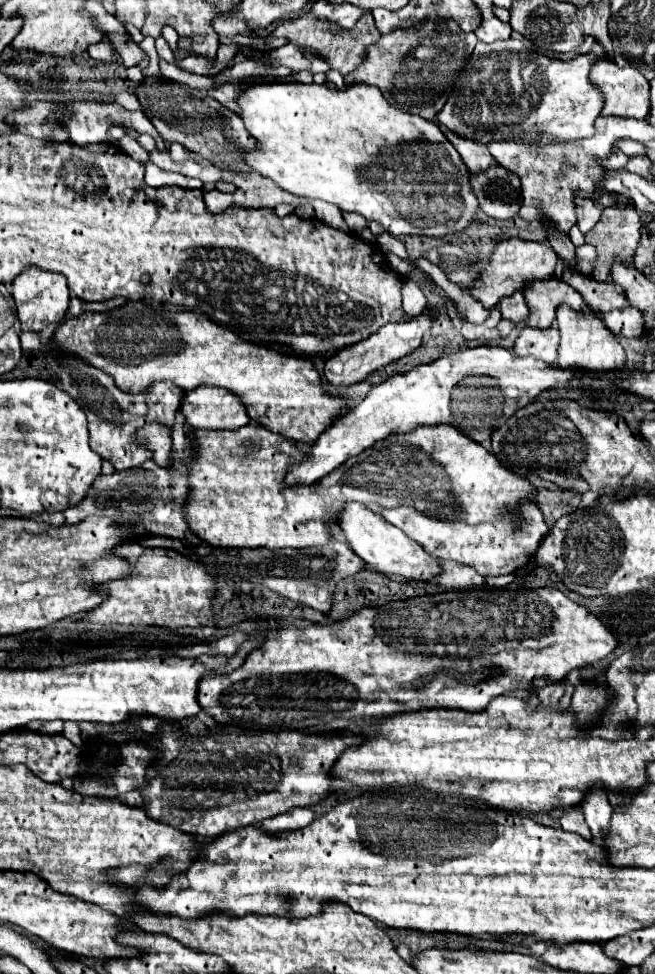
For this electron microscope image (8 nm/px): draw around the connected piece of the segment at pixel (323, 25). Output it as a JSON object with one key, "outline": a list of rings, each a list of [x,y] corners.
{"outline":[[[307,13],[287,24],[285,37],[296,45],[298,45],[299,42],[299,48],[305,48],[305,50],[309,50],[311,54],[323,58],[333,70],[337,70],[337,72],[341,72],[343,76],[347,76],[347,74],[351,74],[351,72],[355,70],[355,66],[363,60],[363,54],[365,54],[365,50],[367,50],[367,40],[369,40],[369,44],[371,44],[371,42],[375,42],[375,40],[379,38],[379,34],[377,34],[375,26],[373,26],[373,36],[369,36],[369,38],[363,36],[361,32],[357,34],[357,32],[353,32],[353,30],[335,30],[335,28],[327,30],[327,22],[313,18],[310,13]]]}

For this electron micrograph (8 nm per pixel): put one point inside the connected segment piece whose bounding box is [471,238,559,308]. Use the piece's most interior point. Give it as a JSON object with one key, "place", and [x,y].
{"place":[515,263]}

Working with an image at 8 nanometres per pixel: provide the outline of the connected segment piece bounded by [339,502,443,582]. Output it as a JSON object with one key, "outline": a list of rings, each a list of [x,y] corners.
{"outline":[[[353,502],[353,506],[345,506],[339,526],[349,540],[351,550],[383,576],[399,576],[407,582],[429,582],[443,572],[443,566],[435,556],[427,554],[417,542],[407,538],[399,528],[385,522],[379,514],[365,510],[365,506],[357,506],[357,502]]]}

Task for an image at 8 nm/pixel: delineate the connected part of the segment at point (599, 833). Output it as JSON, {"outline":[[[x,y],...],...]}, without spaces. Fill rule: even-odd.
{"outline":[[[593,794],[593,798],[589,798],[589,802],[585,802],[585,806],[581,808],[593,838],[603,840],[609,834],[609,822],[613,814],[613,806],[609,804],[607,794]]]}

